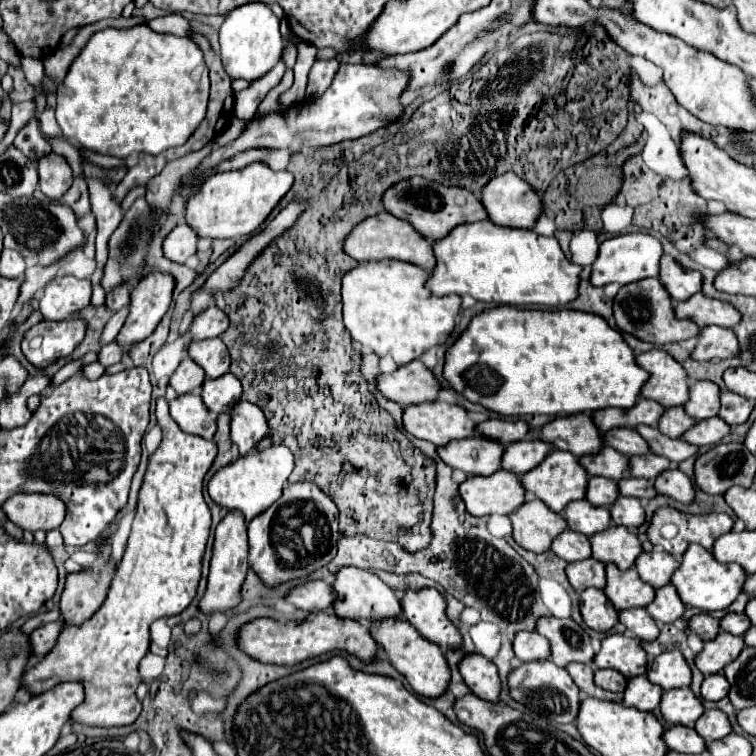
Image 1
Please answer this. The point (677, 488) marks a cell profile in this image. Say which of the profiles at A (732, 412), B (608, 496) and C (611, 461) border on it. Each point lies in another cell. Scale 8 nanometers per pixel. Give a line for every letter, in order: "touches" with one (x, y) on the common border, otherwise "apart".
A: apart
B: apart
C: apart

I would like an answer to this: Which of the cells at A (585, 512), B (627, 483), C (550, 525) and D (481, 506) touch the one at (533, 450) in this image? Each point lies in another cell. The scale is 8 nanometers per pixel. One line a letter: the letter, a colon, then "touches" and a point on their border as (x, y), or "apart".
A: apart
B: apart
C: apart
D: touches (510, 471)

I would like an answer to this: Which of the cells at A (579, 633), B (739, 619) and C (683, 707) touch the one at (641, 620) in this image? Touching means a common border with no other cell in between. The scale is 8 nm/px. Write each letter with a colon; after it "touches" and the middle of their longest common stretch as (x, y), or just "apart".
A: apart
B: apart
C: apart

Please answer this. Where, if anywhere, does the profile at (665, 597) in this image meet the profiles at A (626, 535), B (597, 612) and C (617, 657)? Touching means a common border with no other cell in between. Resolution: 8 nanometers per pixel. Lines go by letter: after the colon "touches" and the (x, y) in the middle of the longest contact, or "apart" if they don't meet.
A: apart
B: apart
C: apart

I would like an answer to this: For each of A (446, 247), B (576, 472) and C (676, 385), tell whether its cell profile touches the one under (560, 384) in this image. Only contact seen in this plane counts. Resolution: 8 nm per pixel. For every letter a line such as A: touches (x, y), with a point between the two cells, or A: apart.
A: touches (529, 306)
B: apart
C: touches (644, 370)

